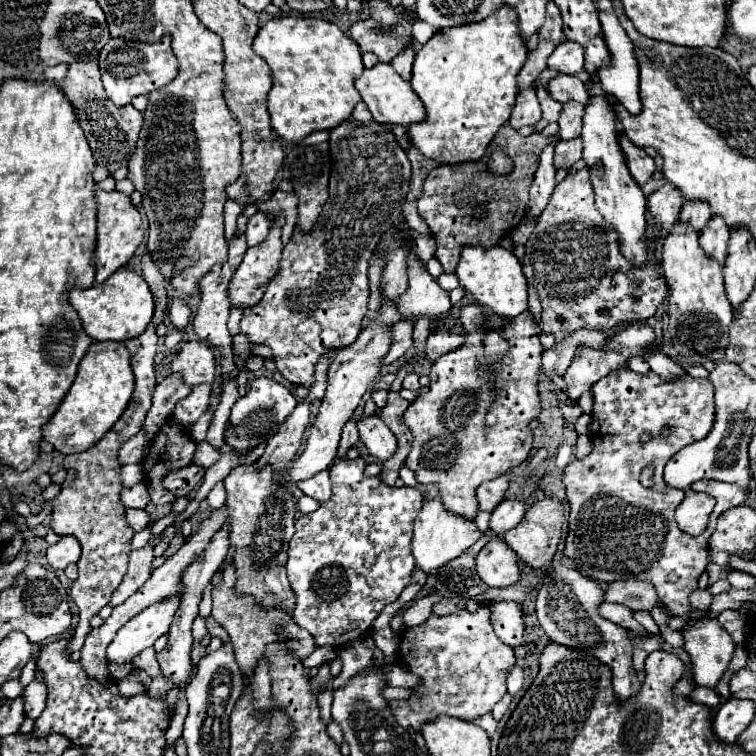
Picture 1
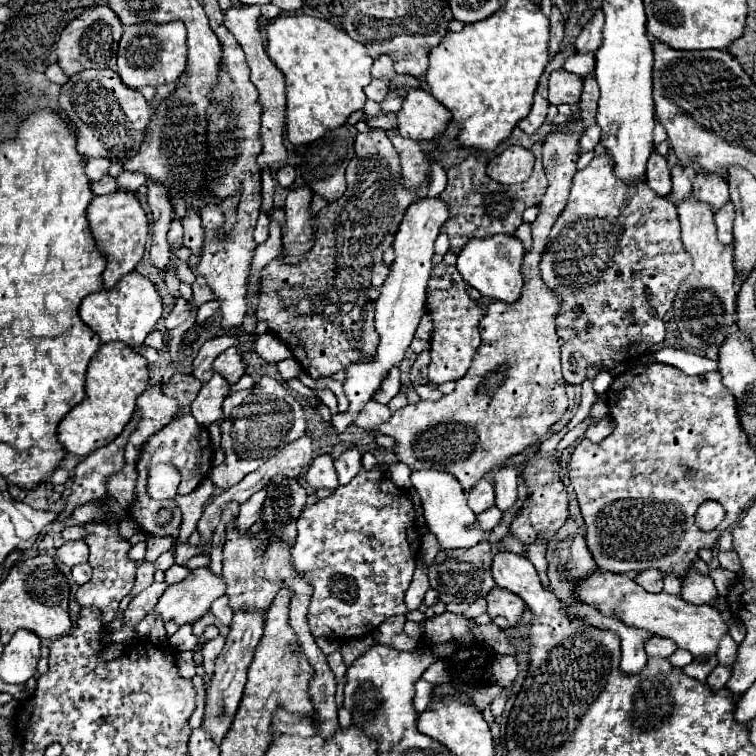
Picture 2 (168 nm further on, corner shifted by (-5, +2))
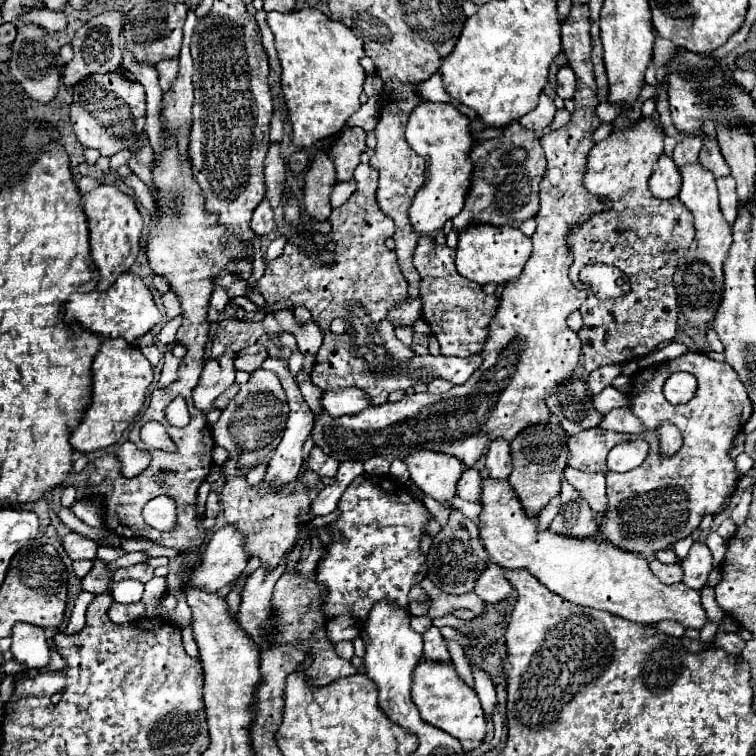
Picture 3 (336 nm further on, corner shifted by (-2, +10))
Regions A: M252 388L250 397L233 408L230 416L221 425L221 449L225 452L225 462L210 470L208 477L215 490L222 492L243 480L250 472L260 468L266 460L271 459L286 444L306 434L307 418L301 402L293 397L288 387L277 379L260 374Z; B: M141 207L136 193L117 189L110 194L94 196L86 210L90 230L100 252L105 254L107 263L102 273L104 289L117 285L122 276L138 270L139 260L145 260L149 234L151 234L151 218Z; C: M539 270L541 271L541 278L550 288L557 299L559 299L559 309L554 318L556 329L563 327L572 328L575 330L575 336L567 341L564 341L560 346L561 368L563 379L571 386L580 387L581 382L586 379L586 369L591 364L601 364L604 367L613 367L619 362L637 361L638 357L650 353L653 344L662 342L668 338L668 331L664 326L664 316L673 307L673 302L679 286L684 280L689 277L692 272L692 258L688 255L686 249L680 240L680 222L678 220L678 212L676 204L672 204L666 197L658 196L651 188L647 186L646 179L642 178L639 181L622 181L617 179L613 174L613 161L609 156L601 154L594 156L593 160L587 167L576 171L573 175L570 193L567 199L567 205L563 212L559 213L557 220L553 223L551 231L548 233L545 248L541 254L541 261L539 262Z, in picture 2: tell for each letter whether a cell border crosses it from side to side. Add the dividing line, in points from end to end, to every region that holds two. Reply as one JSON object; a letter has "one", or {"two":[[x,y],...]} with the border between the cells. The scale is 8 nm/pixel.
{"A":"one","B":"one","C":"one"}

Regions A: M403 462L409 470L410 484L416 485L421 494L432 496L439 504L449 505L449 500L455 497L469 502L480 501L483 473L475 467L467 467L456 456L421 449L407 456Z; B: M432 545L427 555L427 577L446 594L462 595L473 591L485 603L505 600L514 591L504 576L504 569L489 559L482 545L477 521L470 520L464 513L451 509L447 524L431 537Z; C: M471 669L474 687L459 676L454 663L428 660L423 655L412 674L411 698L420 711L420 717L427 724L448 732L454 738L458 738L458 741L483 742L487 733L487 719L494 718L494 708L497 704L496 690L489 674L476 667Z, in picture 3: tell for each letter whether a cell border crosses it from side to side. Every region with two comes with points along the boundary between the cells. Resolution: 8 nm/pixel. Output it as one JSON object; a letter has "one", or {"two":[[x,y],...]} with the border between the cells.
{"A":{"two":[[466,466],[455,485],[455,494],[457,496]]},"B":{"two":[[490,560],[473,583],[473,590]]},"C":{"two":[[473,687],[483,714],[487,718]]}}

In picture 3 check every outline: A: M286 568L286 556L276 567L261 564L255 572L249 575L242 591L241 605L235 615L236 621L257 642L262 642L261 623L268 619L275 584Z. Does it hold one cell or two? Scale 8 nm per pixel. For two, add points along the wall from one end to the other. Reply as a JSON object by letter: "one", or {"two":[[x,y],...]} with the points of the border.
{"A":"one"}

